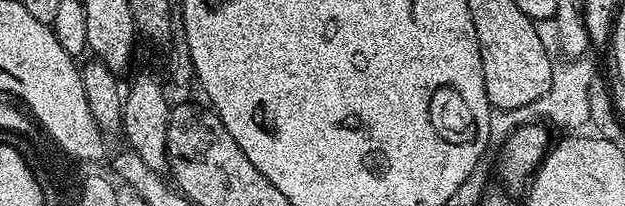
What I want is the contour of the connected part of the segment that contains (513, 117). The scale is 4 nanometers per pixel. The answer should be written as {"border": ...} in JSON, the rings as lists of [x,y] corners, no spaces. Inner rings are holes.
{"border":[[[559,59],[551,66],[551,86],[541,99],[533,99],[525,107],[516,109],[505,109],[493,111],[489,115],[489,139],[488,146],[499,147],[507,140],[507,137],[520,125],[534,125],[546,123],[548,126],[556,125],[563,131],[579,131],[582,125],[589,122],[589,107],[593,103],[593,94],[590,91],[590,84],[597,77],[595,65],[588,59]]]}

